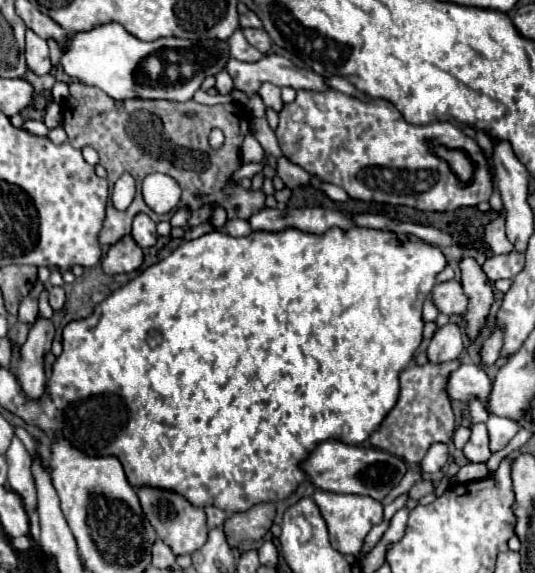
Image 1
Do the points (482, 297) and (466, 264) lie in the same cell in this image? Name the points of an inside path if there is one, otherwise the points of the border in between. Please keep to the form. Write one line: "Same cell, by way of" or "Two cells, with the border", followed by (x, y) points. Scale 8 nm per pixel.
Same cell, by way of (477, 282)

